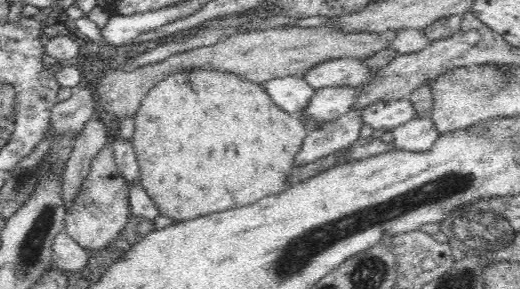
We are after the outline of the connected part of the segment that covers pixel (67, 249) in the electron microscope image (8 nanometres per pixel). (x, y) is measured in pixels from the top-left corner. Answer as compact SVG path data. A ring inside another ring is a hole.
M59 232L52 243L54 267L63 271L78 272L89 261L88 250L81 247L67 232Z

